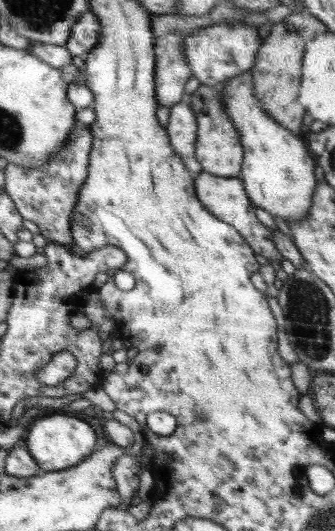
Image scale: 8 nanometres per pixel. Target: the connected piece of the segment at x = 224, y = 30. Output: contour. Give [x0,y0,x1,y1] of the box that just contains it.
[182,21,262,86]

